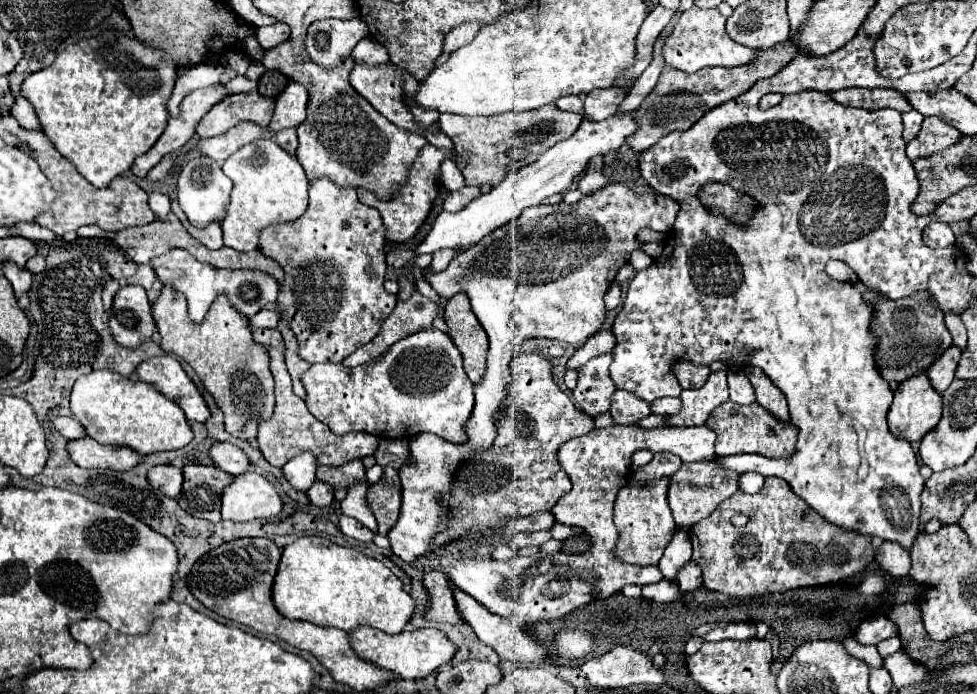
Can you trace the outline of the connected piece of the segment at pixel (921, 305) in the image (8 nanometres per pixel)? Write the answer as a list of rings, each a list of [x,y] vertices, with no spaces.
[[[865,290],[863,300],[873,308],[869,330],[877,340],[875,364],[887,382],[901,384],[903,380],[921,374],[951,346],[951,334],[947,332],[943,312],[935,308],[935,300],[925,292],[901,300],[889,300],[875,290]]]

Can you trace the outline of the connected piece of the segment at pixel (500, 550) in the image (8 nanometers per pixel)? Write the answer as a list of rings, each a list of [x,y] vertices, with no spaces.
[[[497,544],[495,550],[491,552],[491,558],[495,558],[495,560],[509,560],[513,556],[515,556],[515,550],[509,544]]]

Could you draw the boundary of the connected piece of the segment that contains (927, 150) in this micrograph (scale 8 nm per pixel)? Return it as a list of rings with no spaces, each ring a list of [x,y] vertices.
[[[927,116],[923,120],[923,126],[919,134],[907,144],[907,156],[911,160],[931,156],[933,152],[939,152],[951,144],[955,144],[961,138],[961,132],[947,124],[945,120],[937,116]]]

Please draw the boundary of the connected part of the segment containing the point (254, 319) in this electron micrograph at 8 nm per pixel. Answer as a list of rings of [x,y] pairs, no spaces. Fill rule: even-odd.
[[[263,308],[261,312],[249,318],[251,328],[277,328],[277,322],[279,322],[279,314],[271,312],[271,308]]]

